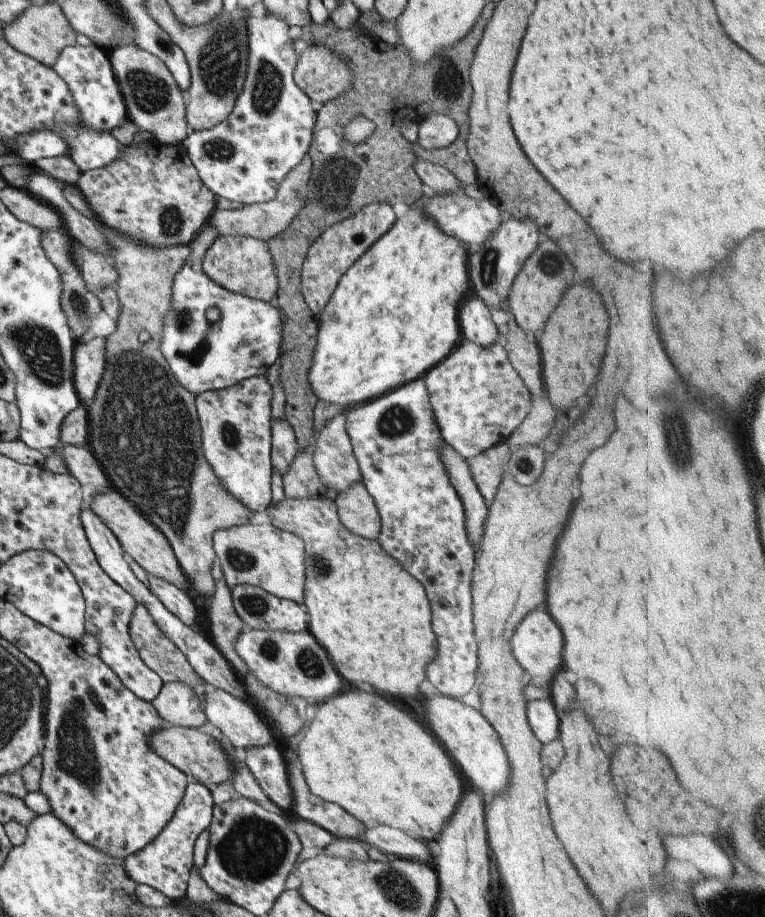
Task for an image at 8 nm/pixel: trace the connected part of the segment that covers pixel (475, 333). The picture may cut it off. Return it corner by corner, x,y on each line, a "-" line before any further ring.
476,295
461,304
456,321
460,337
477,346
489,346
495,340
503,340
492,323
487,306

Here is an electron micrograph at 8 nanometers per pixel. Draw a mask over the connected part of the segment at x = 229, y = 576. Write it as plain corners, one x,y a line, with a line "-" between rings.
244,523
215,530
212,548
219,561
223,580
227,588
247,584
261,588
267,594
293,602
303,601
305,584
305,564
303,564
303,544
297,536
279,530
271,524

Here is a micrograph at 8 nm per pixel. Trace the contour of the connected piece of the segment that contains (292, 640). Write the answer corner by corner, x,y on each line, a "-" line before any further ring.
245,627
235,640
235,654
243,660
247,672
251,672
265,688
303,700
321,704
321,700
339,694
342,683
328,655
306,630
281,632
281,630
257,630

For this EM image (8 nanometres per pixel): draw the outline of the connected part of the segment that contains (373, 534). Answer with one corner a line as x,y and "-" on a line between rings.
361,481
339,492
334,504
339,524
343,524
343,528
365,540
377,539
380,528
379,516
371,496
365,492

